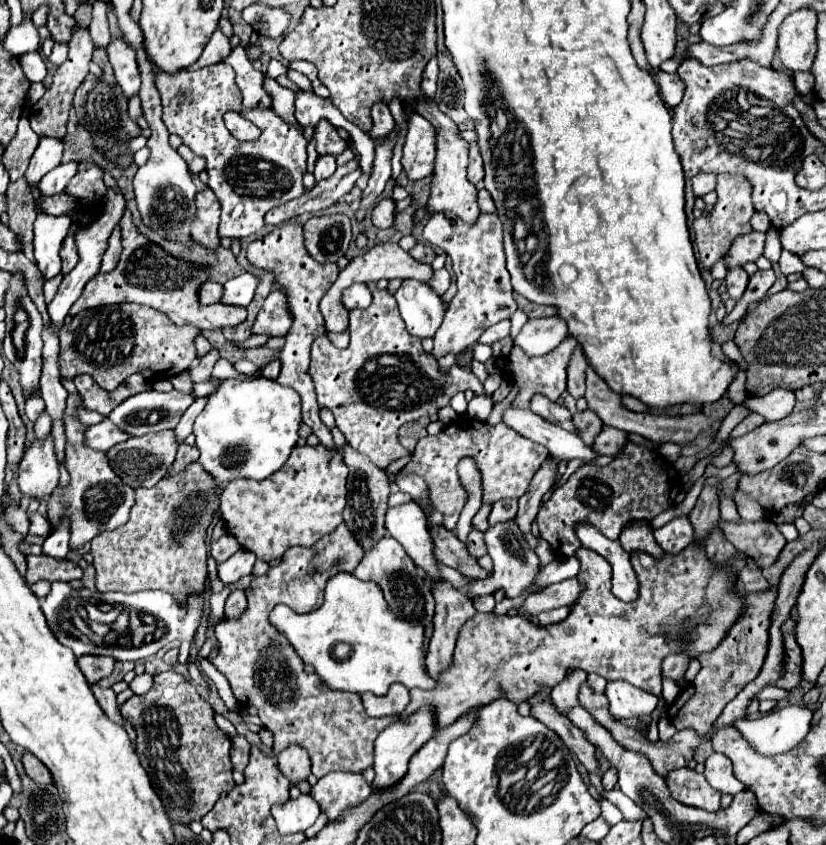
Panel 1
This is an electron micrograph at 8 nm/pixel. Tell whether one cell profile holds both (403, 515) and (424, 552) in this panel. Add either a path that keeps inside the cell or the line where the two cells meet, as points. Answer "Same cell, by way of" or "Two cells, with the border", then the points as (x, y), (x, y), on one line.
Same cell, by way of (416, 534)

